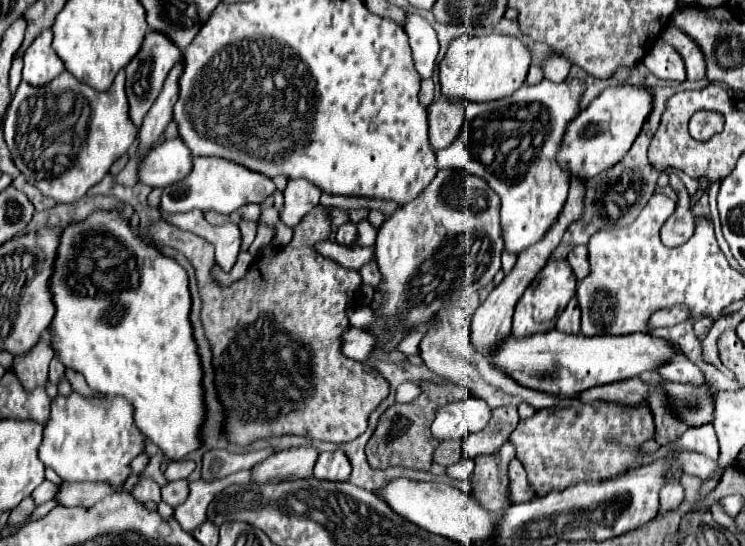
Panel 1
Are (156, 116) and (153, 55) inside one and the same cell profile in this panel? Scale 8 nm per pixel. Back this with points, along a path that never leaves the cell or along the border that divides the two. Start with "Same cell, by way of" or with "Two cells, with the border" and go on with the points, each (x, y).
Two cells, with the border (139, 127), (147, 111), (149, 111), (157, 97), (161, 94), (171, 69), (178, 62), (181, 62)

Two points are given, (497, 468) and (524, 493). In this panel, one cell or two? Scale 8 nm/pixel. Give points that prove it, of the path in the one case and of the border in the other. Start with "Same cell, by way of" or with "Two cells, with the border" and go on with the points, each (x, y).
Two cells, with the border (512, 504), (506, 498), (506, 490), (508, 489), (508, 466), (509, 463), (516, 456)

